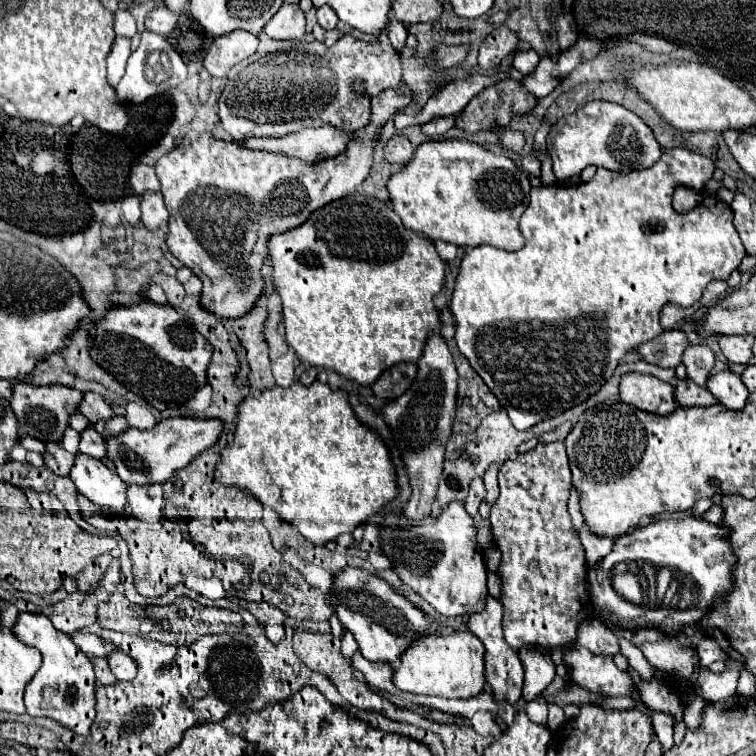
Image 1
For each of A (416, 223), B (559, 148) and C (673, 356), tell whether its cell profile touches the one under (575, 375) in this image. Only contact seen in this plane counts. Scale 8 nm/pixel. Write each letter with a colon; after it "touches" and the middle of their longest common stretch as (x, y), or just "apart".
A: touches (518, 229)
B: touches (631, 170)
C: touches (650, 340)

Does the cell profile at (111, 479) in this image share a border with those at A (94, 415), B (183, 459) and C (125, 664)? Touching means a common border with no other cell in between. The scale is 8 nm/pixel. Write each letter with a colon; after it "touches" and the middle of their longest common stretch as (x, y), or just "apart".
A: apart
B: touches (120, 478)
C: apart

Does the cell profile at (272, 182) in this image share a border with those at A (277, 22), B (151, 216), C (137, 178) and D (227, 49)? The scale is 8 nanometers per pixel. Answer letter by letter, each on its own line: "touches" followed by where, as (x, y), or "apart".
A: apart
B: touches (165, 208)
C: touches (157, 178)
D: apart

